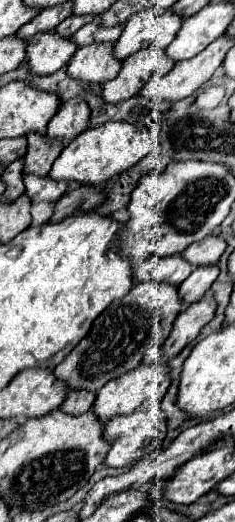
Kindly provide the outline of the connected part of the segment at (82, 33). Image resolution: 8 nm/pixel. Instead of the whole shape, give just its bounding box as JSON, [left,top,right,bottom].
[73,18,101,46]

